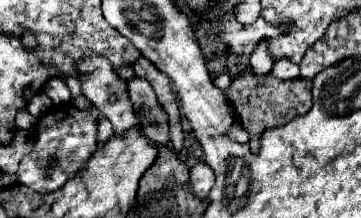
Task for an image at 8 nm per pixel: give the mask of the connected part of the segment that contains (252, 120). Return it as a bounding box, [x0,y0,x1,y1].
[225,69,311,153]

